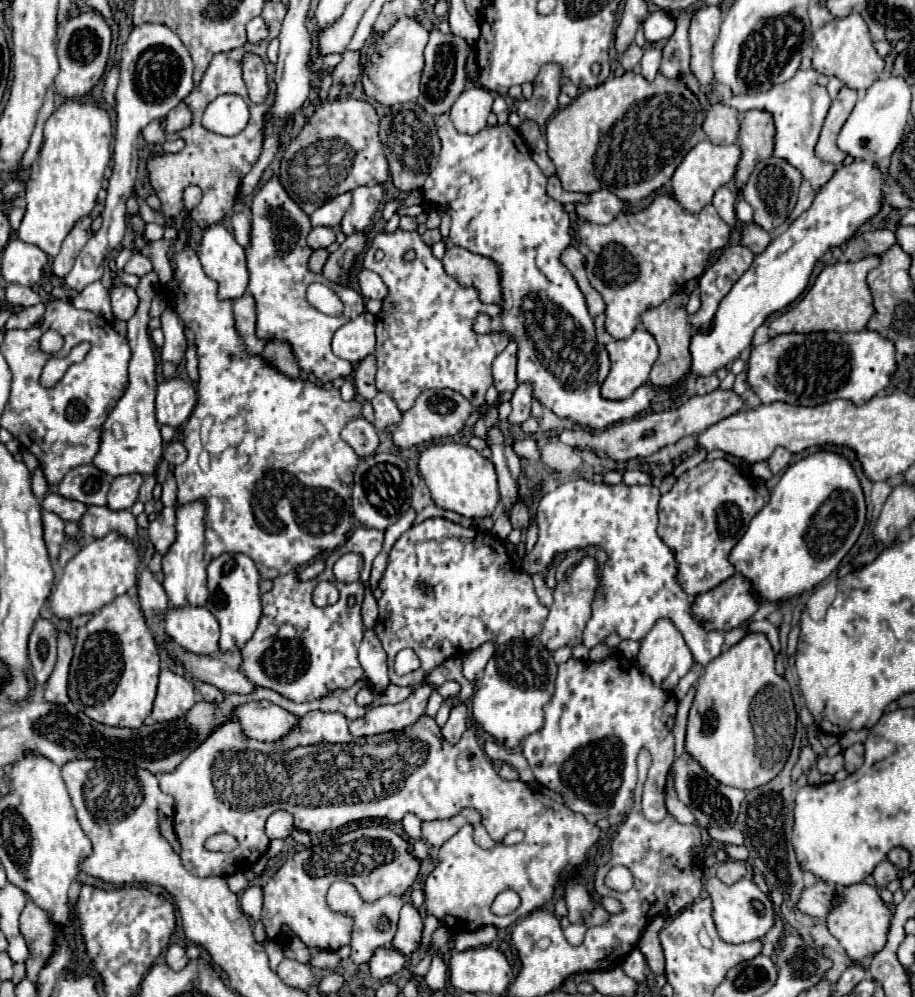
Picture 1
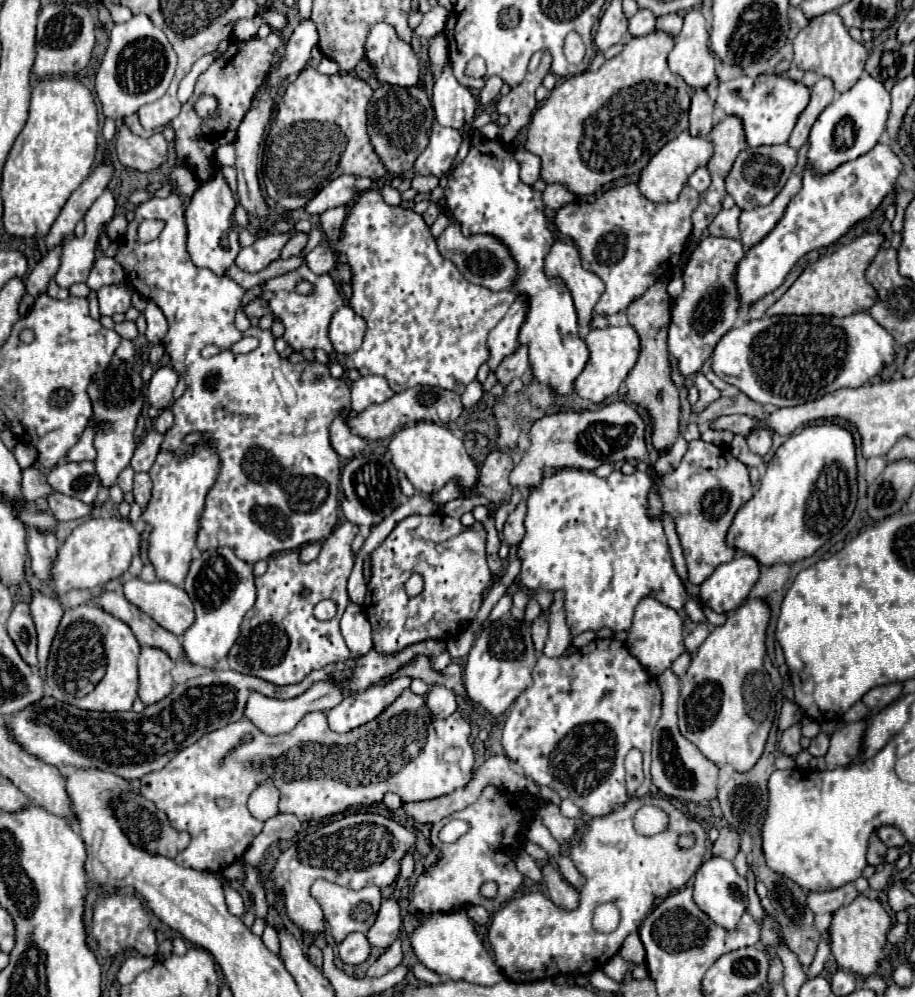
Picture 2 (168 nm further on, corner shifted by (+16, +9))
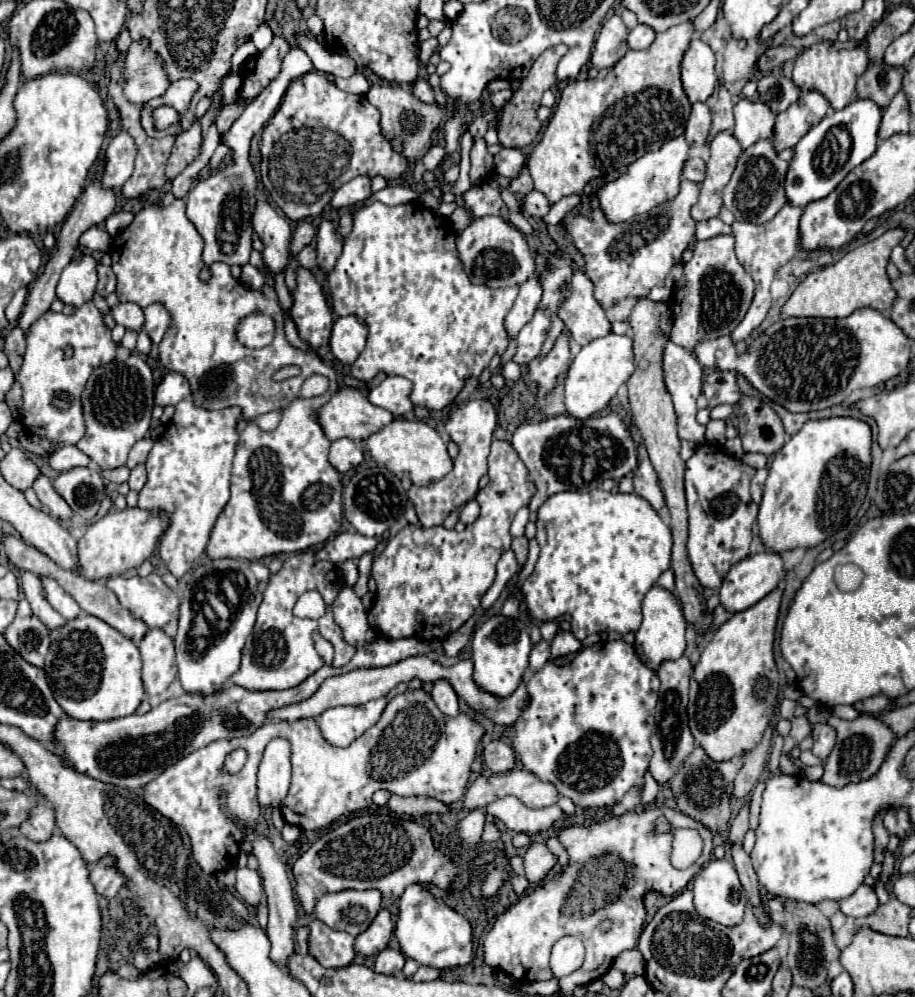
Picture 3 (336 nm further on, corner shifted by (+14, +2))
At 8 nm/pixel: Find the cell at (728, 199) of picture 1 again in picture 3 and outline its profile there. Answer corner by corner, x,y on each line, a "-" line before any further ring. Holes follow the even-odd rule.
690,157
690,159
686,161
684,169
682,169
682,177
684,177
684,179
690,179
690,181
694,181
694,183
700,183
700,181
704,179
704,175
706,175
706,165
704,165
704,161
702,161
700,157

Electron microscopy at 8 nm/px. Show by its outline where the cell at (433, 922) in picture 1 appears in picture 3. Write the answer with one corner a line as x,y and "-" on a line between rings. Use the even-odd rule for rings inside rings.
386,947
382,953
378,953
374,971
384,973
384,975
400,975
402,967
404,967
404,961
406,961
406,957
400,951
396,951
392,947

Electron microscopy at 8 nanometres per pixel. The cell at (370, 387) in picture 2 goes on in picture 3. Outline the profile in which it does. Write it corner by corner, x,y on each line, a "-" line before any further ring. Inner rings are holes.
388,377
378,387
370,389
368,399
390,411
392,415
408,415
414,411
414,403
410,401
410,389
412,381
406,377

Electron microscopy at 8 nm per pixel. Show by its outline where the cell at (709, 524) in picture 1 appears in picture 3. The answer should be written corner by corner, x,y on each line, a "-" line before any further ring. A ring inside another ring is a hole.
700,445
686,461
688,499
688,557
702,587
720,589
732,565
750,555
758,505
750,497
750,481
756,469
728,455
722,447

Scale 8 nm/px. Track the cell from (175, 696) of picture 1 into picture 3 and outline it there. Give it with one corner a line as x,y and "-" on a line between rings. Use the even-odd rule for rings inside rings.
150,629
138,643
142,655
142,681
148,695
160,695
178,677
174,641
162,629

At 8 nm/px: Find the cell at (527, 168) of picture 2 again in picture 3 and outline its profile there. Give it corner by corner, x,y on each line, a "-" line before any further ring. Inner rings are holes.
502,147
492,161
492,169
496,175
504,175
504,177
516,177
522,169
522,165
526,163
526,157
520,149
506,149

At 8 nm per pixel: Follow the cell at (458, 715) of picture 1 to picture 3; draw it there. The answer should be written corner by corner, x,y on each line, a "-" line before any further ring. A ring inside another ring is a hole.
436,681
430,695
442,713
452,717
458,713
458,695
454,693
454,687
448,681

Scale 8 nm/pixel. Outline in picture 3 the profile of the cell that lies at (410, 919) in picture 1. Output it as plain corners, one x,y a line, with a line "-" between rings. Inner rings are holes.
380,909
376,919
372,921
372,925
356,937
356,943
354,943
356,953
360,953
364,957
378,955
380,951
384,951
388,947
392,931
394,931
392,915
386,909

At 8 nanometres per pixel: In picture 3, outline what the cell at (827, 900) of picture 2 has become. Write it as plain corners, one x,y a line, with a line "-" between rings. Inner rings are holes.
860,885
848,899
840,903
840,909
850,917
866,917
878,909
878,897
872,887

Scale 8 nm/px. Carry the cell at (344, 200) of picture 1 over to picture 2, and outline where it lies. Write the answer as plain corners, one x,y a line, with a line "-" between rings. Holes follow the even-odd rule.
340,176
332,180
324,190
320,190
308,204
306,204
306,214
322,214
328,208
336,208
340,204
348,204
354,200
354,176

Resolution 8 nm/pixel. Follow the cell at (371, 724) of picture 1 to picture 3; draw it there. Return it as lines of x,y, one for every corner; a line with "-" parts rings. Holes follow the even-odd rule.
406,683
396,685
386,697
368,701
366,705
356,705
356,707
330,707
324,713
316,717
318,729
322,731
322,737
334,745
334,747
346,747
350,745
356,737
360,737
368,727
372,727
386,703
396,697
398,693
404,693
408,689

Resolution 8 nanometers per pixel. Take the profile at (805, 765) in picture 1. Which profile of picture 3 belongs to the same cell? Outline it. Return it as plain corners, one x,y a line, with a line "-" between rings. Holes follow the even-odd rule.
804,715
802,717
794,717
792,719
792,729
790,729
788,737
784,739
784,753
790,753
790,749
800,745
800,741
806,739
810,733
812,733
812,725
810,725
808,717
804,717

